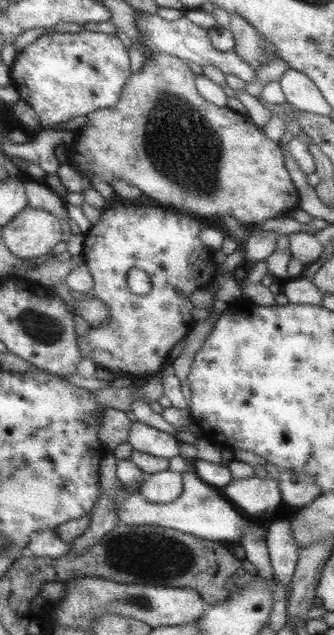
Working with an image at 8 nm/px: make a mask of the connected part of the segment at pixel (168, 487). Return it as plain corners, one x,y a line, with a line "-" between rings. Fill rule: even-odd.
171,470
148,474
139,492
151,502
170,503
183,492
183,474

